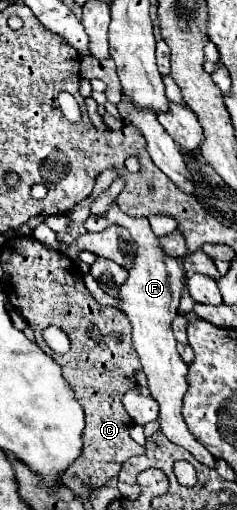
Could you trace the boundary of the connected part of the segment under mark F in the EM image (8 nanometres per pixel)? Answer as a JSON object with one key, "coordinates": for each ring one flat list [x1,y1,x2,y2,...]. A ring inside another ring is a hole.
{"coordinates":[[112,201,110,209,104,215,104,221,106,223,102,227,112,225,112,223,126,227,136,243,136,255,134,255,132,269,128,271,128,279,124,281,124,287,120,287,116,301,120,303,128,321,132,323,134,349,140,355,142,369,148,377,148,389,160,405,160,431,172,443,188,449,200,463,204,463,206,467,214,467,212,455,208,455,208,451,192,437,192,433,188,431,188,427,182,419,182,397,188,387,186,385,188,365,184,365,184,361,180,359,180,355,176,351,176,339,174,339,172,327,170,327,172,319,178,315,176,311,178,311,178,305,182,299,182,289,186,285,186,273,182,269,182,263,180,263,180,259,164,255,164,251,160,251,158,237,150,229,150,223,146,217,124,215,124,211,120,211,120,207,116,207,116,201]]}

